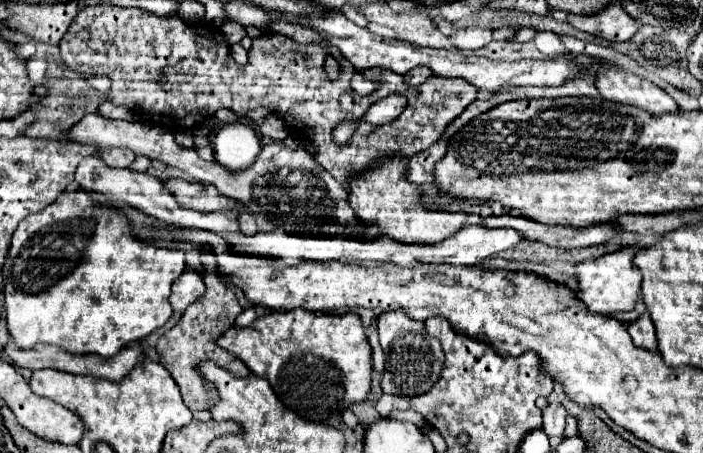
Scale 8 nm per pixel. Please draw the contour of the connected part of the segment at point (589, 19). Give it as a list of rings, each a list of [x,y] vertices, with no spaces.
[[[611,1],[605,9],[591,15],[567,15],[567,21],[585,33],[597,35],[607,41],[629,41],[637,31],[637,23],[621,9],[617,1]]]

